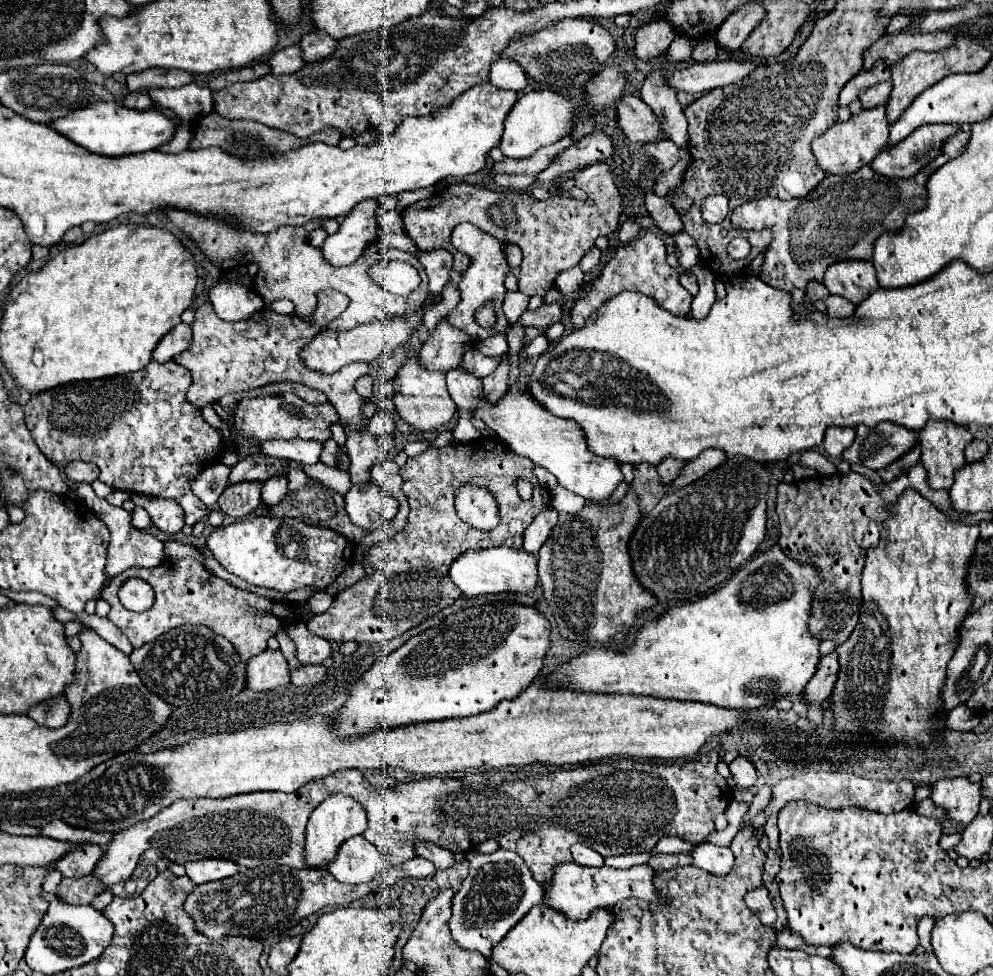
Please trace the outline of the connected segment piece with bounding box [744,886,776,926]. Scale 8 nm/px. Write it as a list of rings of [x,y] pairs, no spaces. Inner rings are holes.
[[[764,886],[756,888],[756,890],[750,890],[744,900],[746,900],[746,906],[754,914],[758,914],[758,918],[766,926],[772,926],[776,922],[776,912],[774,912],[774,906],[772,906],[772,898],[770,898],[770,892]]]

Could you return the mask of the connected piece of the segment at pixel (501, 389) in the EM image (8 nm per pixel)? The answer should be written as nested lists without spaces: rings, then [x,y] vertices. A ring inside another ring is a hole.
[[[506,356],[498,368],[494,370],[494,374],[486,376],[482,382],[484,382],[484,396],[490,400],[490,402],[496,402],[504,396],[504,392],[508,390],[508,374],[510,374],[510,356]]]

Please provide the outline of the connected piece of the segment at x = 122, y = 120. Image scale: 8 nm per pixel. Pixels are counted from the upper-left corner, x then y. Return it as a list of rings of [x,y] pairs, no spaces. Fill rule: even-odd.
[[[122,102],[90,104],[86,108],[72,110],[64,118],[56,118],[48,126],[60,132],[62,136],[66,136],[70,142],[86,148],[88,152],[96,152],[98,156],[108,156],[108,158],[148,152],[160,144],[166,144],[174,136],[174,124],[168,118],[164,118],[164,114],[154,110],[146,110],[146,112],[130,110],[124,108]]]

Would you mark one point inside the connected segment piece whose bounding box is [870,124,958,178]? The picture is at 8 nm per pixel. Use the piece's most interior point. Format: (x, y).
(902, 160)

